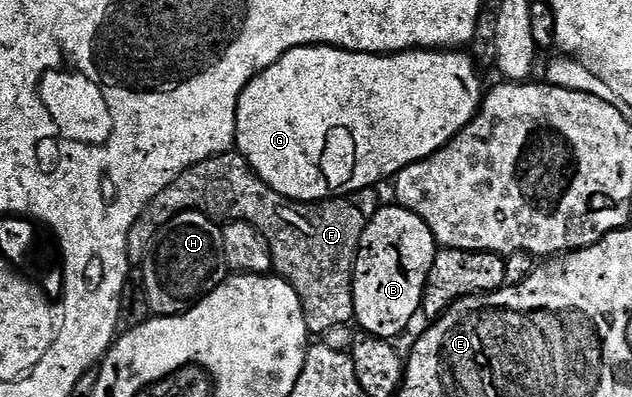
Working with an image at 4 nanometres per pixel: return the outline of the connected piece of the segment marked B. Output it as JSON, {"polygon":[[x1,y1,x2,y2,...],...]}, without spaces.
{"polygon":[[382,205,373,218,366,221,365,231,357,245,357,258,353,261,353,317,364,333,391,340,414,325,413,317,418,317,421,309,421,297,438,249,431,228,427,228,415,212,402,206]]}

